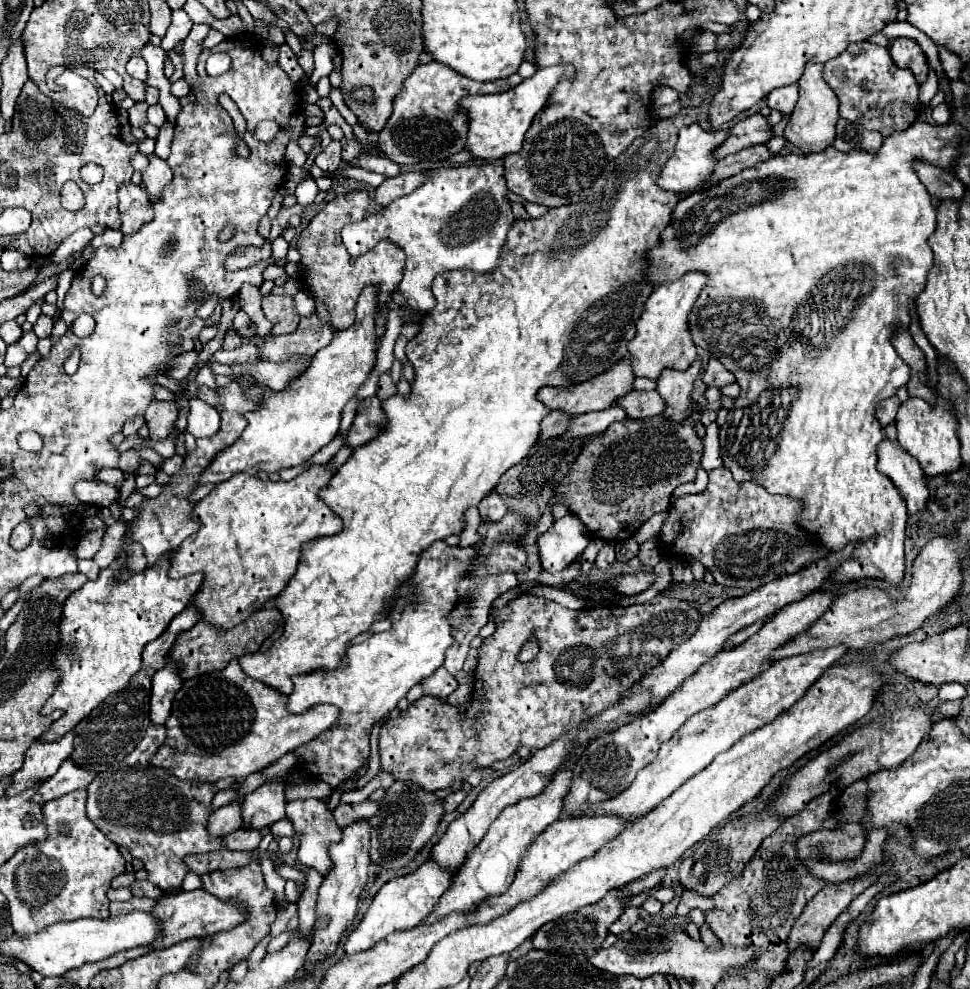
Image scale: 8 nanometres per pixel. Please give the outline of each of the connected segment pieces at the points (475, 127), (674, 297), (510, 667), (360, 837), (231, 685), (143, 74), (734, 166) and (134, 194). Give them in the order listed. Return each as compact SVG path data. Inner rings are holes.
M559 64L551 68L539 68L531 78L523 80L519 86L503 92L503 94L491 94L491 96L467 96L463 100L463 106L469 112L469 138L467 138L467 150L481 160L493 160L493 158L505 158L511 152L519 152L523 146L525 132L529 130L533 118L537 112L543 110L543 106L549 100L551 90L557 86L563 78L575 78L575 68L571 64Z
M689 272L673 282L663 282L659 288L653 290L637 322L637 334L629 342L629 354L631 354L631 362L635 362L637 376L659 378L663 368L687 370L687 364L695 360L697 348L691 340L689 314L705 284L707 284L707 274Z
M521 594L497 610L497 630L493 636L485 638L485 644L479 648L471 708L461 716L445 700L431 696L421 696L417 702L409 704L405 712L381 726L381 770L391 772L395 780L415 782L431 792L437 788L449 788L455 782L463 782L477 768L507 760L521 746L535 750L547 746L547 742L553 742L559 738L559 734L575 728L579 722L583 722L583 718L591 718L591 714L613 706L619 694L627 692L643 678L643 666L653 668L665 660L675 646L687 642L695 634L701 620L703 614L691 602L673 600L663 594L645 604L597 606L591 610L569 610L553 600ZM529 636L539 640L539 654L531 662L519 662L515 656Z
M357 820L349 826L343 828L343 838L341 842L335 842L329 846L329 856L333 860L333 868L327 872L323 878L323 884L319 886L319 900L317 900L317 914L327 914L331 922L315 934L315 942L311 944L311 954L307 958L307 970L315 968L319 962L323 962L327 956L331 956L337 948L337 942L341 934L351 926L355 912L357 912L357 902L359 894L367 884L367 870L371 864L369 858L369 844L371 844L371 824L369 820Z
M239 660L227 664L227 668L219 672L209 672L203 676L195 676L185 680L181 690L173 700L173 710L169 720L165 722L167 738L163 746L157 750L153 762L155 766L163 766L171 770L177 778L185 780L201 780L201 782L217 782L221 778L235 776L237 780L247 778L253 772L259 772L279 760L283 754L311 742L319 734L327 732L339 720L339 708L333 704L311 706L301 714L293 714L287 710L287 696L255 678L249 678Z
M135 56L127 62L127 74L137 80L147 80L147 64L141 56Z
M759 144L759 146L753 146L753 148L741 150L737 154L731 154L731 156L717 162L715 172L713 172L713 180L719 182L719 180L725 180L727 176L735 176L735 174L743 172L745 168L755 166L761 160L767 160L769 156L771 156L771 152L765 144Z
M129 182L119 188L119 216L121 216L121 232L125 236L135 234L143 224L151 222L153 206L141 186Z

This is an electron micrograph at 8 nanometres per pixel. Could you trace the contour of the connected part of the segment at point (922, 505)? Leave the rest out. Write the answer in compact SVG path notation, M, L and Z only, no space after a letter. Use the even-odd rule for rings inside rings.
M887 438L881 442L877 470L887 474L899 488L901 496L907 502L909 514L921 514L927 508L927 476L919 462L915 462L915 458L911 458L903 448L899 448L897 442L889 442Z

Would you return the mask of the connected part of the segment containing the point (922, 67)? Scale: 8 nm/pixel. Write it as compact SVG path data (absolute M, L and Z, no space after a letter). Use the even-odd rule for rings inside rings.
M895 38L889 46L889 54L895 64L901 68L909 68L919 82L925 82L927 78L927 58L917 42L911 38Z

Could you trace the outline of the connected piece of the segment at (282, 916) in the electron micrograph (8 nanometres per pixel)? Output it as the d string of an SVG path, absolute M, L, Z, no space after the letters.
M284 901L282 904L282 908L287 909L280 910L275 922L271 925L273 937L280 935L287 929L290 919L297 912L297 903Z

